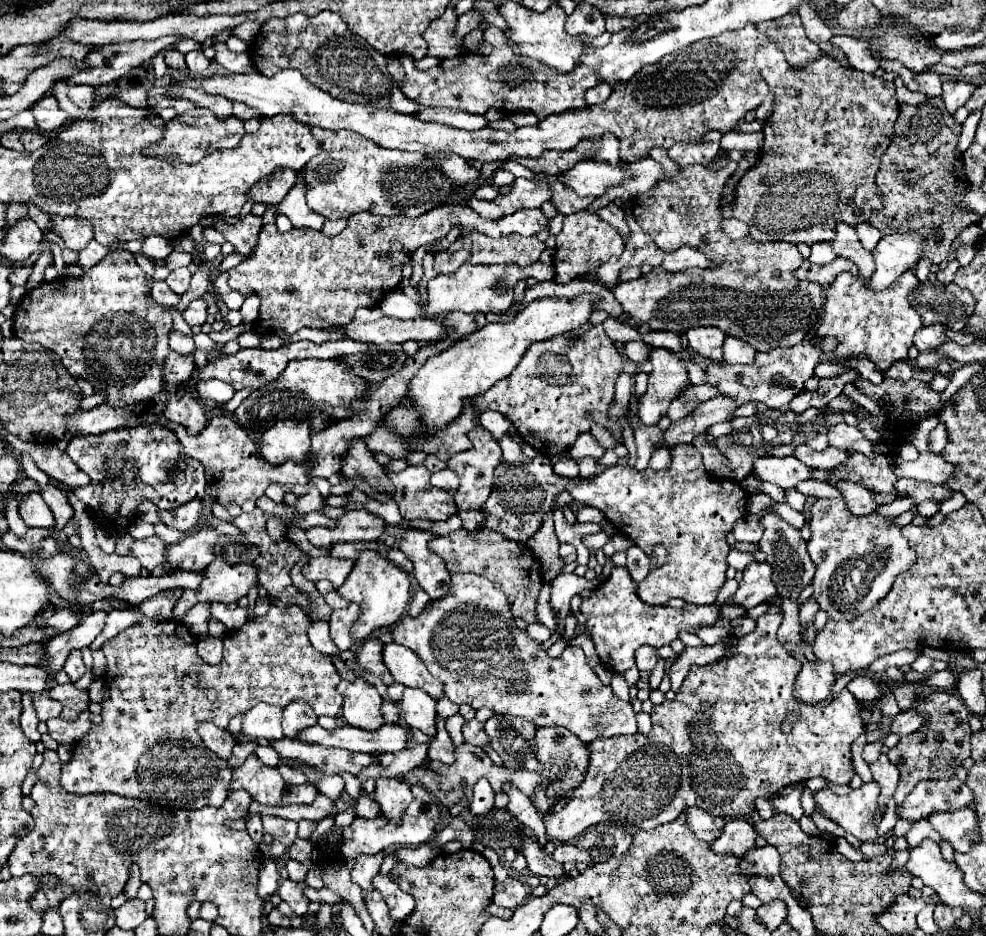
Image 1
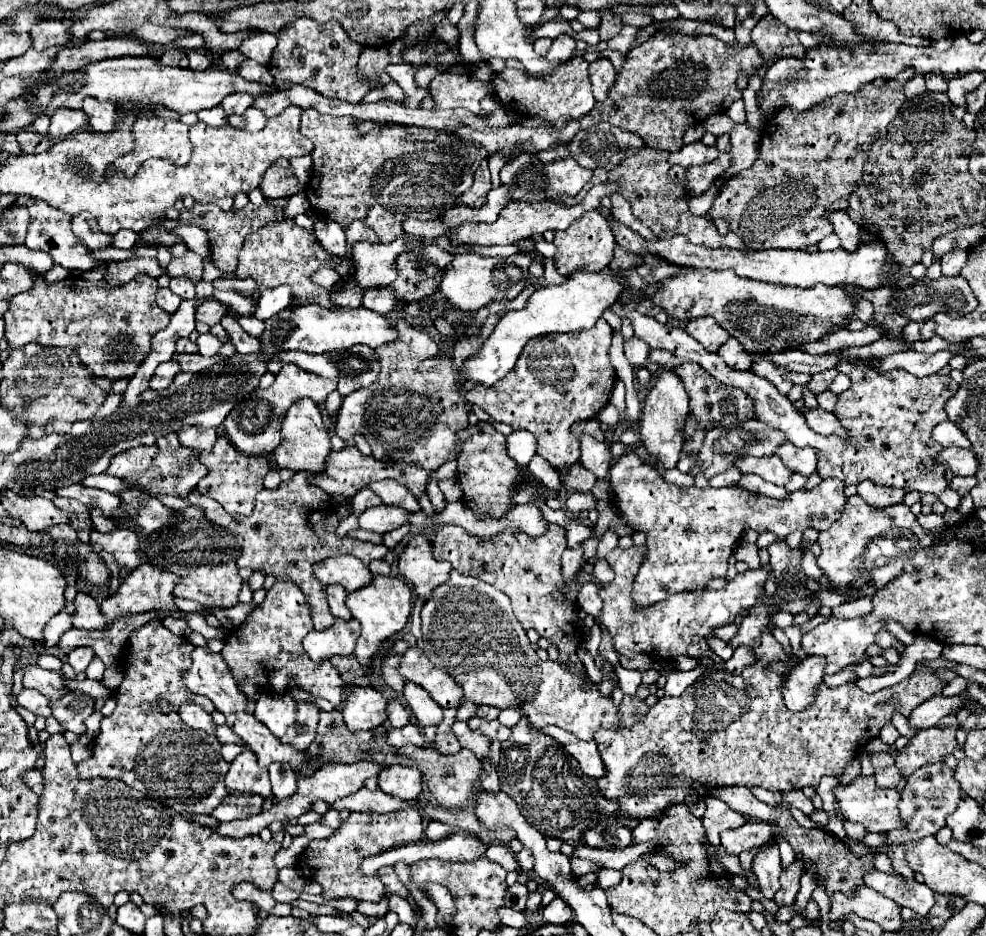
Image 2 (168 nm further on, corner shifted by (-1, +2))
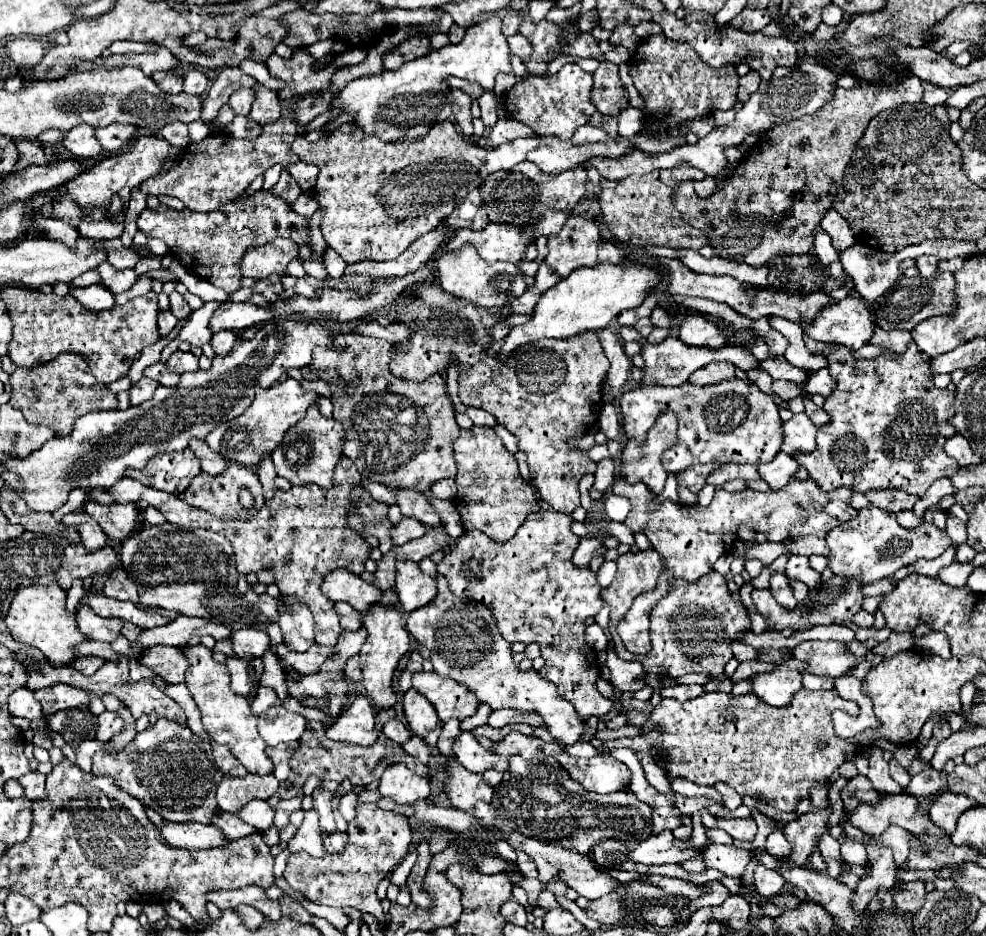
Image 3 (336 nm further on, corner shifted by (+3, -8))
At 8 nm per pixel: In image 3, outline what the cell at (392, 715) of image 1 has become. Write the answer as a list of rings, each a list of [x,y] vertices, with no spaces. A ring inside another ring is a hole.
[[[394,717],[394,719],[390,719],[386,725],[384,725],[384,735],[388,737],[388,739],[392,739],[394,743],[404,743],[404,739],[410,739],[412,737],[412,731],[398,719],[398,717]]]

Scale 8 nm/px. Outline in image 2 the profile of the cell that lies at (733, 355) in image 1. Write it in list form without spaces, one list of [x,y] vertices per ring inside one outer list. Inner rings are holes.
[[[730,337],[722,349],[716,351],[722,361],[730,367],[730,369],[738,369],[738,371],[748,371],[752,367],[752,357],[748,351],[744,351],[744,347],[738,343],[738,339]]]

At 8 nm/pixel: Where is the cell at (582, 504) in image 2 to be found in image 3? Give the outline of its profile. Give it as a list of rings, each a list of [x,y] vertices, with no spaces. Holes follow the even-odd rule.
[[[556,511],[530,513],[526,521],[518,527],[516,535],[506,543],[492,541],[482,531],[464,531],[438,563],[438,573],[448,579],[448,585],[454,591],[454,595],[484,601],[494,611],[494,619],[498,619],[498,627],[506,641],[520,641],[524,645],[538,643],[542,649],[542,657],[546,659],[544,667],[540,669],[540,675],[544,679],[550,679],[558,687],[560,695],[574,705],[582,719],[590,719],[592,715],[604,717],[614,707],[614,703],[602,697],[596,689],[600,665],[594,649],[590,649],[584,641],[584,621],[600,613],[604,599],[600,597],[600,585],[596,581],[596,575],[588,567],[570,567],[570,555],[580,543],[580,539],[570,531],[572,521],[572,515]]]

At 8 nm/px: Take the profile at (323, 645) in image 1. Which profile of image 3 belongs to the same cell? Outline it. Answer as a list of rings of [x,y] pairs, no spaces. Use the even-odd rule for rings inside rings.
[[[342,457],[342,463],[336,467],[334,471],[334,486],[330,489],[322,489],[317,485],[294,485],[290,487],[288,491],[280,491],[280,499],[272,499],[270,503],[266,503],[258,515],[252,517],[252,521],[230,521],[230,519],[218,519],[202,509],[196,509],[196,507],[190,507],[184,499],[176,497],[176,495],[166,495],[164,491],[158,491],[154,487],[144,487],[142,483],[134,481],[134,479],[128,479],[128,477],[122,477],[114,487],[110,487],[106,493],[114,497],[114,503],[138,503],[138,501],[144,501],[156,509],[160,509],[164,513],[164,517],[178,525],[178,527],[202,527],[202,529],[210,529],[210,531],[216,531],[216,533],[222,533],[224,537],[228,537],[234,545],[234,555],[236,555],[236,569],[244,575],[248,573],[258,573],[262,569],[272,569],[274,575],[276,575],[276,585],[280,587],[280,591],[284,595],[294,595],[298,599],[302,599],[302,603],[306,603],[310,607],[310,611],[314,613],[316,617],[316,627],[314,627],[314,635],[316,635],[316,643],[318,645],[336,645],[338,643],[338,637],[340,637],[340,625],[338,625],[338,615],[334,613],[332,609],[332,601],[326,599],[326,595],[322,595],[320,591],[320,583],[322,583],[322,575],[326,575],[328,571],[332,569],[338,569],[338,567],[344,567],[348,569],[350,573],[356,573],[356,575],[362,575],[364,573],[364,561],[370,559],[370,547],[368,543],[356,535],[350,527],[348,527],[348,515],[352,509],[358,509],[364,519],[368,521],[376,521],[380,517],[384,517],[380,513],[380,509],[386,509],[388,513],[388,505],[384,503],[378,503],[370,497],[368,491],[364,491],[364,495],[360,497],[360,501],[356,505],[350,505],[350,489],[354,485],[360,485],[360,473],[356,471],[354,463],[346,457]]]

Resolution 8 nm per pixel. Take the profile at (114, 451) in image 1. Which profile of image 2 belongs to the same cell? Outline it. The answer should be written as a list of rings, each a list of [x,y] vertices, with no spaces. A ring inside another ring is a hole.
[[[174,433],[166,435],[166,437],[158,437],[158,441],[152,447],[134,447],[128,451],[118,453],[108,471],[124,481],[130,481],[132,485],[142,487],[146,493],[166,493],[172,497],[186,497],[196,485],[198,481],[208,473],[206,467],[200,465],[198,461],[198,453],[194,457],[194,451],[188,447],[182,447],[182,443],[178,441],[178,437]]]

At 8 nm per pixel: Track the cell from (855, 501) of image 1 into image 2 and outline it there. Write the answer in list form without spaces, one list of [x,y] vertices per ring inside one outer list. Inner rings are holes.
[[[862,481],[862,483],[858,483],[858,495],[864,497],[864,501],[870,503],[872,507],[888,507],[888,505],[902,503],[906,491],[882,487],[882,485],[876,485],[872,481]]]

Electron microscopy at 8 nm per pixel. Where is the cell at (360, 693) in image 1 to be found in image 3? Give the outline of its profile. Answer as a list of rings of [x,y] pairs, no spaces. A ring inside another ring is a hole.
[[[358,695],[352,705],[342,713],[342,717],[338,717],[338,723],[328,729],[328,739],[366,747],[374,743],[374,739],[378,739],[378,729],[374,727],[374,707],[366,695]]]

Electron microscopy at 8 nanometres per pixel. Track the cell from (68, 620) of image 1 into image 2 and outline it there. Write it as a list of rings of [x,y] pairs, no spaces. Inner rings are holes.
[[[78,593],[74,599],[74,627],[78,629],[104,629],[106,617],[102,617],[98,601],[88,593]]]

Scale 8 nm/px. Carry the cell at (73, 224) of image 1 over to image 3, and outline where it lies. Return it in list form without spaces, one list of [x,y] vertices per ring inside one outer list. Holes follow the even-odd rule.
[[[102,239],[102,241],[96,241],[94,245],[96,245],[98,249],[104,249],[106,261],[108,261],[110,265],[114,265],[116,269],[132,269],[132,267],[136,265],[136,261],[140,259],[138,251],[122,247],[120,239],[110,239],[110,241]]]

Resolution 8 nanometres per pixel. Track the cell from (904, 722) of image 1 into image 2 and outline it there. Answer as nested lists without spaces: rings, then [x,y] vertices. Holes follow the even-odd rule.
[[[934,695],[928,701],[924,701],[914,713],[910,715],[910,725],[916,729],[928,729],[934,727],[942,717],[950,713],[958,713],[966,705],[964,695],[954,695],[954,697],[944,697],[944,695]]]

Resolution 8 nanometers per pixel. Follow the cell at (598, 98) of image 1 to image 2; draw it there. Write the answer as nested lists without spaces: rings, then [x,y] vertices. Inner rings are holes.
[[[606,57],[596,59],[590,63],[590,77],[592,77],[592,87],[594,87],[594,99],[604,101],[610,93],[610,85],[614,85],[616,71],[612,63]]]

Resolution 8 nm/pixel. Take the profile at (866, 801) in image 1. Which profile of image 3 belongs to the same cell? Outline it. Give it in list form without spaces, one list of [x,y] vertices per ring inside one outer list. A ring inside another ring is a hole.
[[[882,795],[876,805],[860,803],[848,811],[848,823],[864,831],[866,835],[882,835],[890,825],[902,827],[910,833],[924,835],[934,831],[934,823],[928,815],[918,813],[914,799],[908,795]]]

